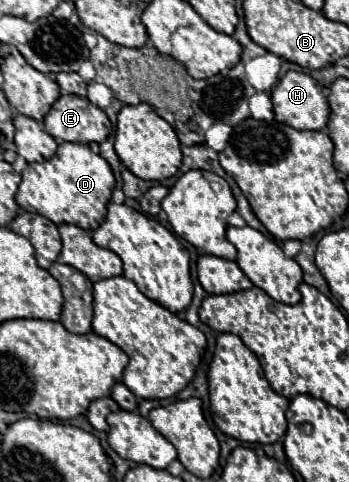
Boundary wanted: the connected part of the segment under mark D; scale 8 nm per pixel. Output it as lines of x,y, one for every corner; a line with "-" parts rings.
62,143
54,157
42,163
28,163
22,171
22,183
16,193
16,203
30,213
40,213
56,225
72,223
86,231
96,231
106,217
106,205
114,189
114,175
106,159
92,153
82,143

